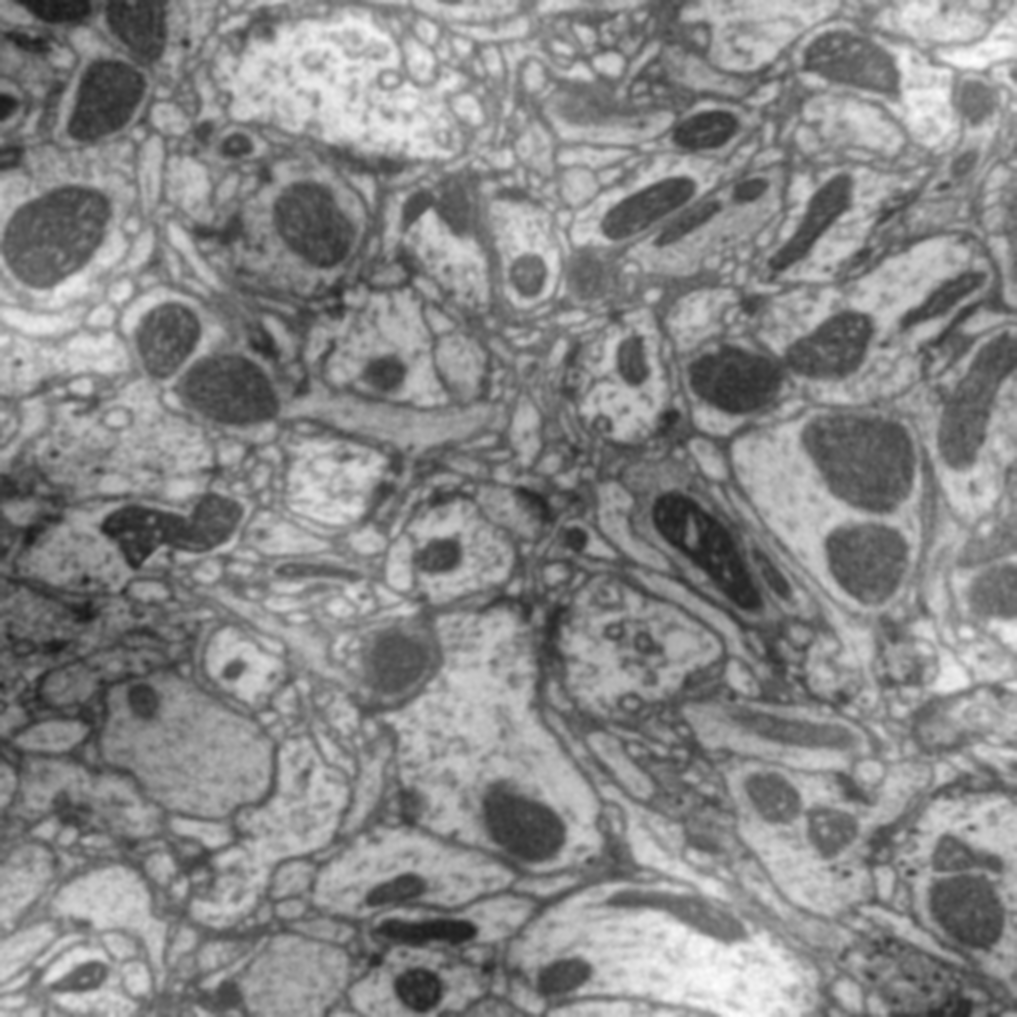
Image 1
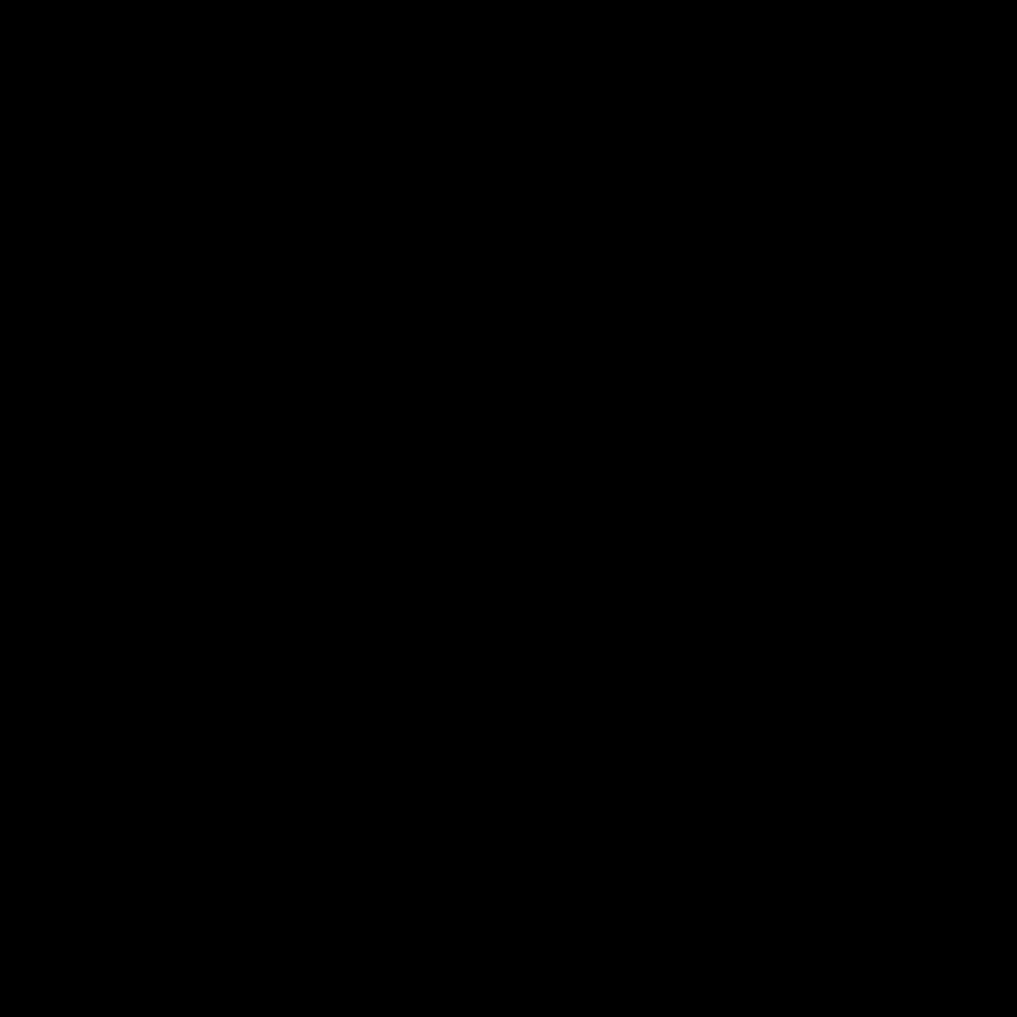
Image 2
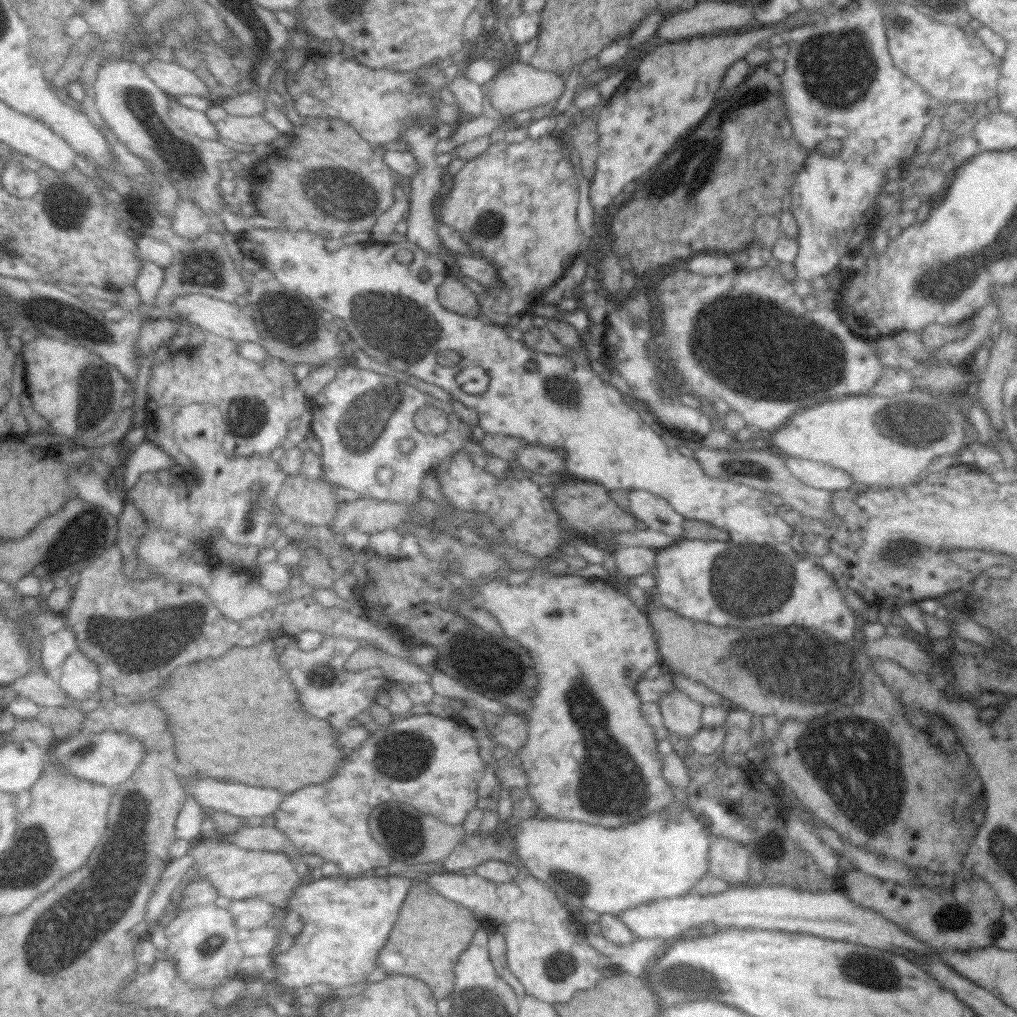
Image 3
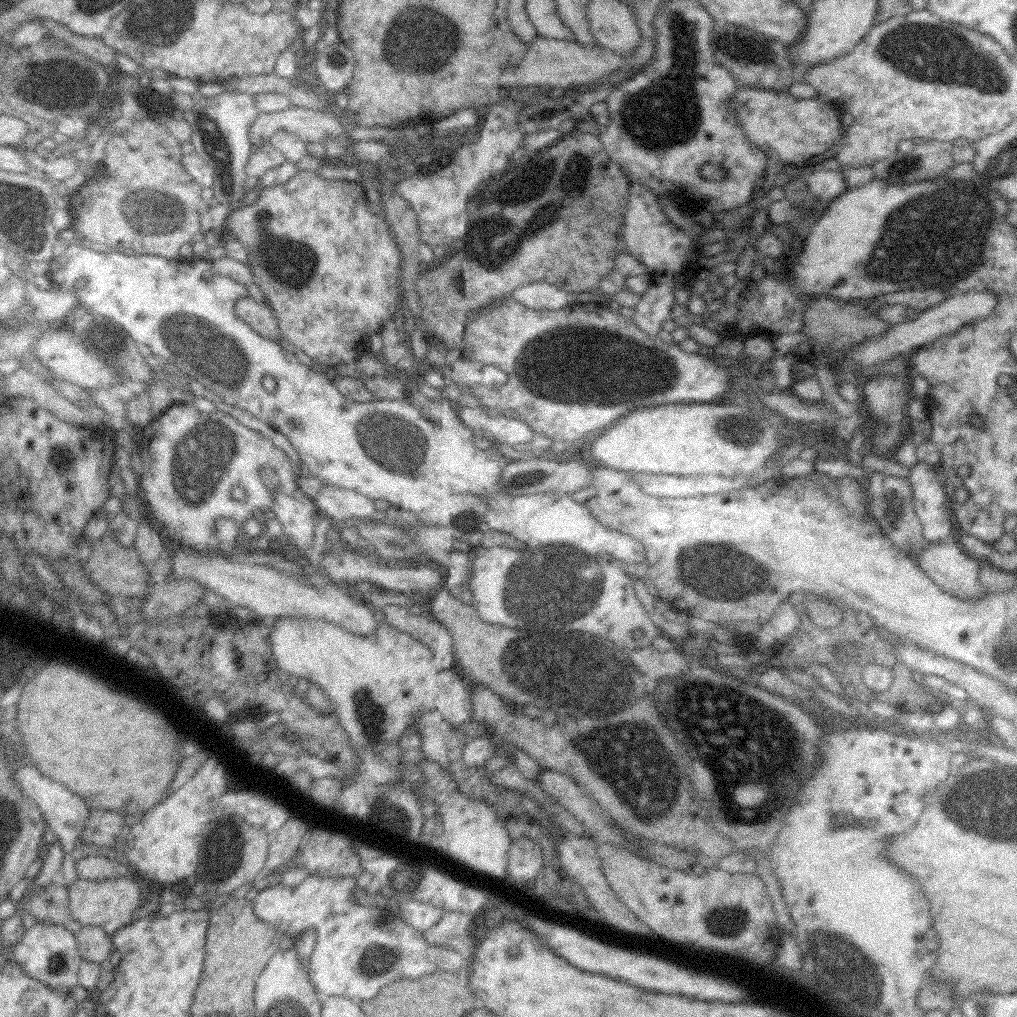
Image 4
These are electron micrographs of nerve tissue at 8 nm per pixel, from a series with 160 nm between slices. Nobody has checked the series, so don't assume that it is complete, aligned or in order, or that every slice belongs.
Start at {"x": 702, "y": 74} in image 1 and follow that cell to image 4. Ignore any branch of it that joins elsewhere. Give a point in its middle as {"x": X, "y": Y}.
{"x": 417, "y": 55}

